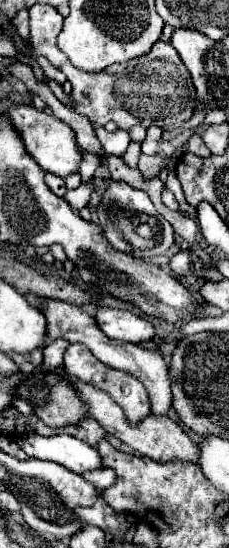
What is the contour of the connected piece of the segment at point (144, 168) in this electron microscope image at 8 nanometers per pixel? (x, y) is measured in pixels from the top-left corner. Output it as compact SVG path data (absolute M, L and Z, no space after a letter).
M184 144L176 146L176 150L170 156L160 156L160 154L146 156L146 154L142 154L140 162L138 162L138 170L144 178L158 178L164 170L170 174L176 170L176 164L178 164L182 154L184 154Z

